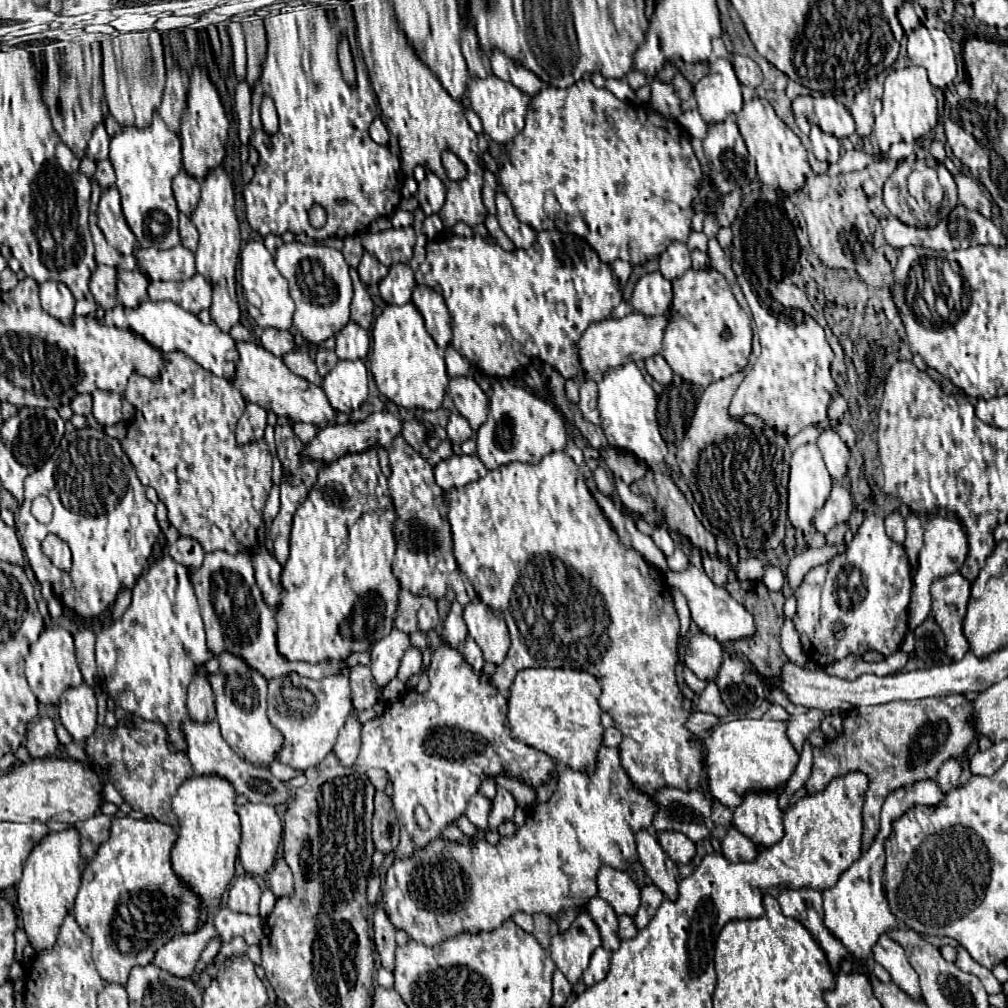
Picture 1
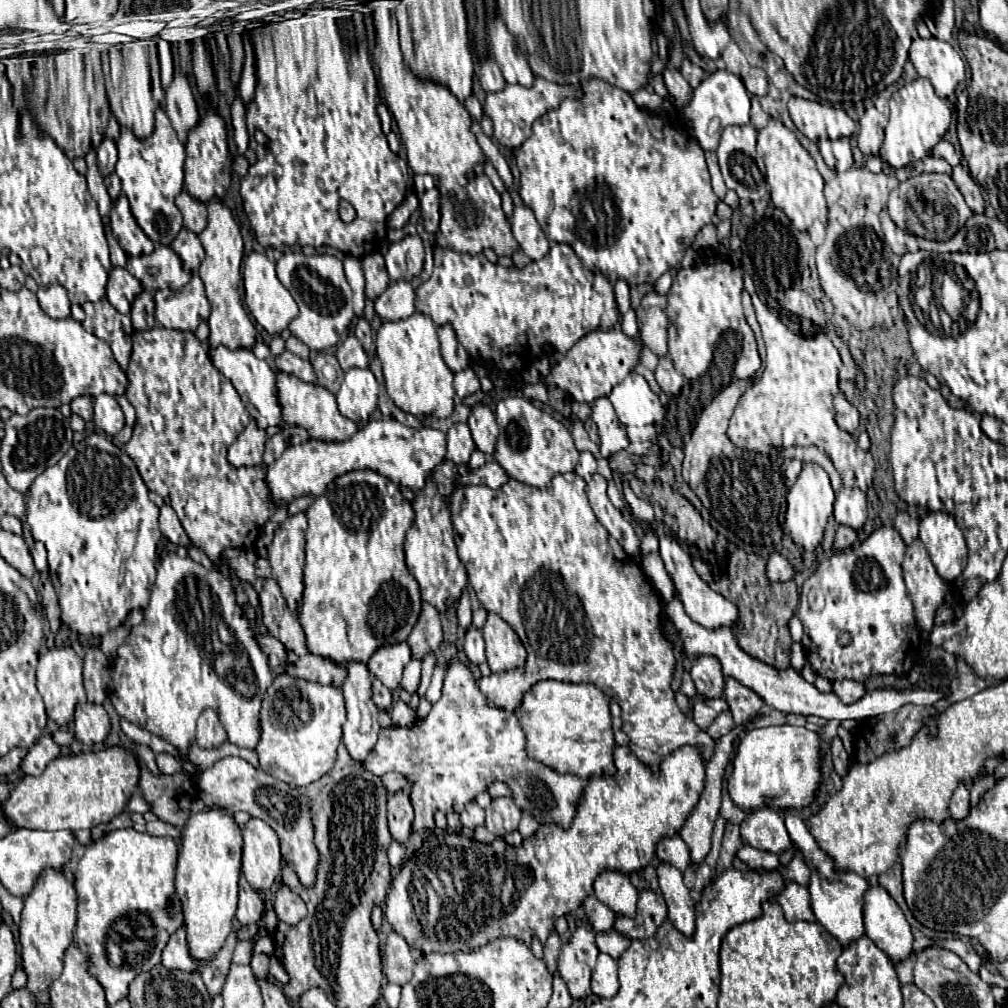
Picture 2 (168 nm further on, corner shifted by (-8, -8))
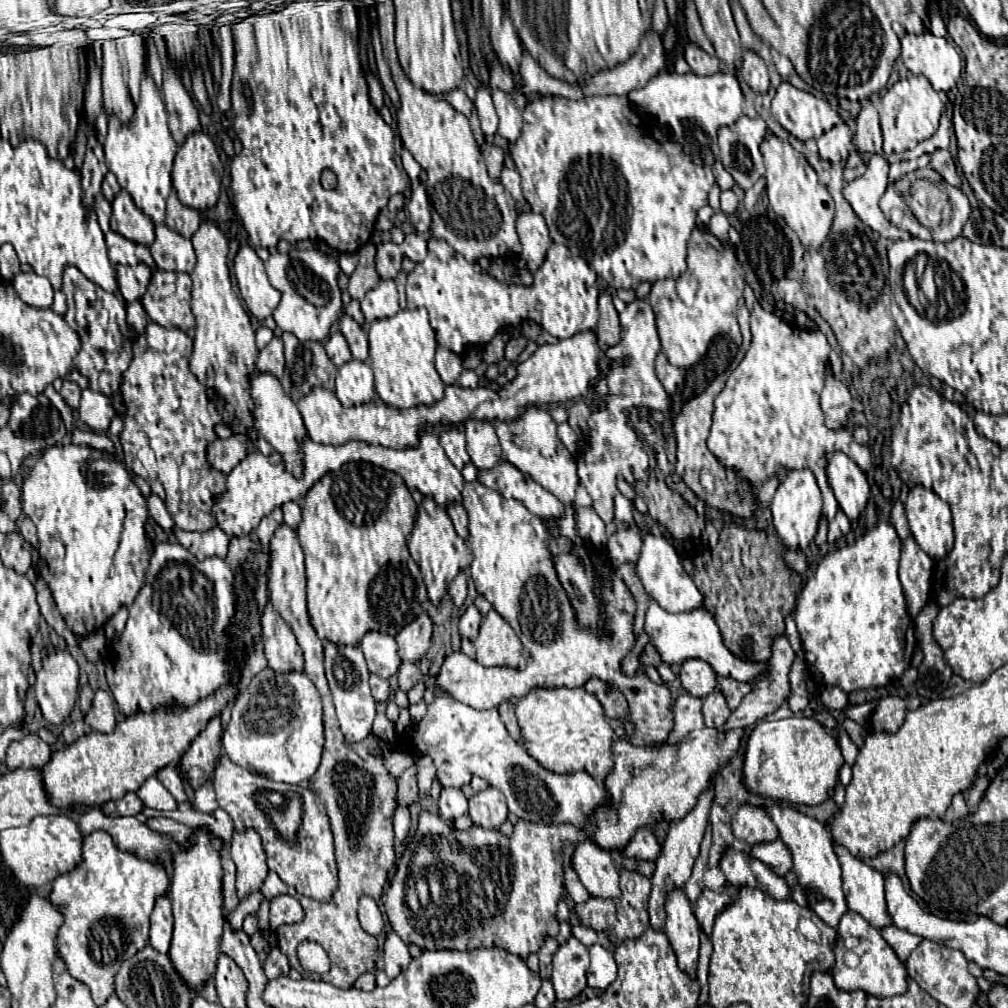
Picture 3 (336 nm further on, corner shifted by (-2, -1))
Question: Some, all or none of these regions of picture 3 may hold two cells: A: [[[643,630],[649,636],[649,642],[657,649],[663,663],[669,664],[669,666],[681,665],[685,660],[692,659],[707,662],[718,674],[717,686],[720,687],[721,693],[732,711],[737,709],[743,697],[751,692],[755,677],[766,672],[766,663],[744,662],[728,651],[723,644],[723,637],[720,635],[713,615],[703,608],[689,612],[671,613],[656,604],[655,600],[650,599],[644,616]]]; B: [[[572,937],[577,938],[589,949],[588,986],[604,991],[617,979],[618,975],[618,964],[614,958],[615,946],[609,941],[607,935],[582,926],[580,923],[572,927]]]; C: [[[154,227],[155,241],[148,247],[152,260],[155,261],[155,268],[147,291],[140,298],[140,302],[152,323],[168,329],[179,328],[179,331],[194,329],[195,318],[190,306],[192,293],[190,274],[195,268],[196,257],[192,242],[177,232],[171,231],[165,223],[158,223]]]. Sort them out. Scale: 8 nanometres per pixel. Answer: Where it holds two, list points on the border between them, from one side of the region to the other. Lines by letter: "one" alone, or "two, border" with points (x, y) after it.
A: two, border (718, 675), (747, 681), (751, 685)
B: two, border (588, 948), (593, 943), (601, 943), (613, 951)
C: two, border (155, 268), (186, 272), (189, 275)

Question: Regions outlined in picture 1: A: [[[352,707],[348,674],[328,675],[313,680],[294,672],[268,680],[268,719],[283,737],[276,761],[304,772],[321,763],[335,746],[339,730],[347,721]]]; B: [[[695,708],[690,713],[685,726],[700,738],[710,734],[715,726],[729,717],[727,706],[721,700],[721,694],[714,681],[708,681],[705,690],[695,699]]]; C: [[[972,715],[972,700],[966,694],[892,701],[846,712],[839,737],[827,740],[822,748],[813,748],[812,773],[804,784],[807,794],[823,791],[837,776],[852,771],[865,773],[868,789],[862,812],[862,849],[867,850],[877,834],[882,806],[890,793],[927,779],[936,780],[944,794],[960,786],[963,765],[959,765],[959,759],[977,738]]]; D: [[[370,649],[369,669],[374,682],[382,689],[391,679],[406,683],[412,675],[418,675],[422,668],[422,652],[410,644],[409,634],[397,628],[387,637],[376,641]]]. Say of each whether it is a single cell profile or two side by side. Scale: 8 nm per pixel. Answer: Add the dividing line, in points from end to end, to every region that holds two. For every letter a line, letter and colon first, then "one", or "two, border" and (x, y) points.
A: one
B: two, border (694, 708), (716, 714), (722, 718)
C: two, border (958, 759), (955, 757), (949, 758), (938, 769), (936, 779)
D: two, border (411, 645), (400, 659), (396, 677)

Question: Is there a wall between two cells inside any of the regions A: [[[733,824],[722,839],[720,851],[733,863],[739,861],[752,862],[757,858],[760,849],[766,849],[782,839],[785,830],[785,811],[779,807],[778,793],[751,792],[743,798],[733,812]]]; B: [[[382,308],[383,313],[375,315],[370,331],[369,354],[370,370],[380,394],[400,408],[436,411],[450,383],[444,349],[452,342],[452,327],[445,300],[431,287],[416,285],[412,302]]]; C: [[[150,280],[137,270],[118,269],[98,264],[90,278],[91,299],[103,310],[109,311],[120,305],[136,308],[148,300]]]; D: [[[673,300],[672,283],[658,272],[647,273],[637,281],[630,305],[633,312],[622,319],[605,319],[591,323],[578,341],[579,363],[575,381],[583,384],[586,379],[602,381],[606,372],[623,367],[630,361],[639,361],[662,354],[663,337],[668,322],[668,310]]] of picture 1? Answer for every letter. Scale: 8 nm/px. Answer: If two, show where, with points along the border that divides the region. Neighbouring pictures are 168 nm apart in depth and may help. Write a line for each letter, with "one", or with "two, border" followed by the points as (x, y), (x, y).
A: two, border (732, 826), (744, 834), (759, 849)
B: two, border (412, 302), (420, 313), (428, 334), (443, 349)
C: two, border (118, 269), (116, 273), (116, 297), (118, 304)
D: two, border (633, 312), (639, 312), (647, 316), (657, 316), (666, 313)

